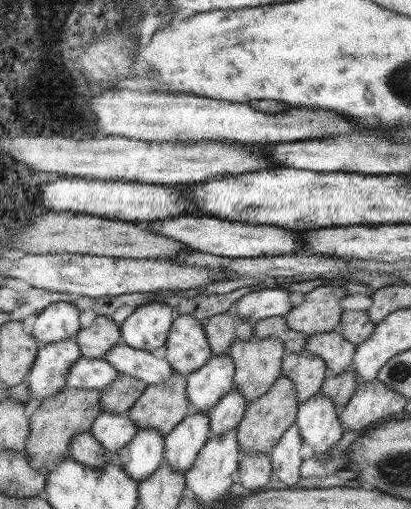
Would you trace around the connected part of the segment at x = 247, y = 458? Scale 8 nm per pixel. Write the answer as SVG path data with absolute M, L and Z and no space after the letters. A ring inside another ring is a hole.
M253 452L250 454L241 454L238 461L236 480L243 487L251 489L254 493L260 492L270 487L270 481L275 478L273 471L270 458L264 453Z

